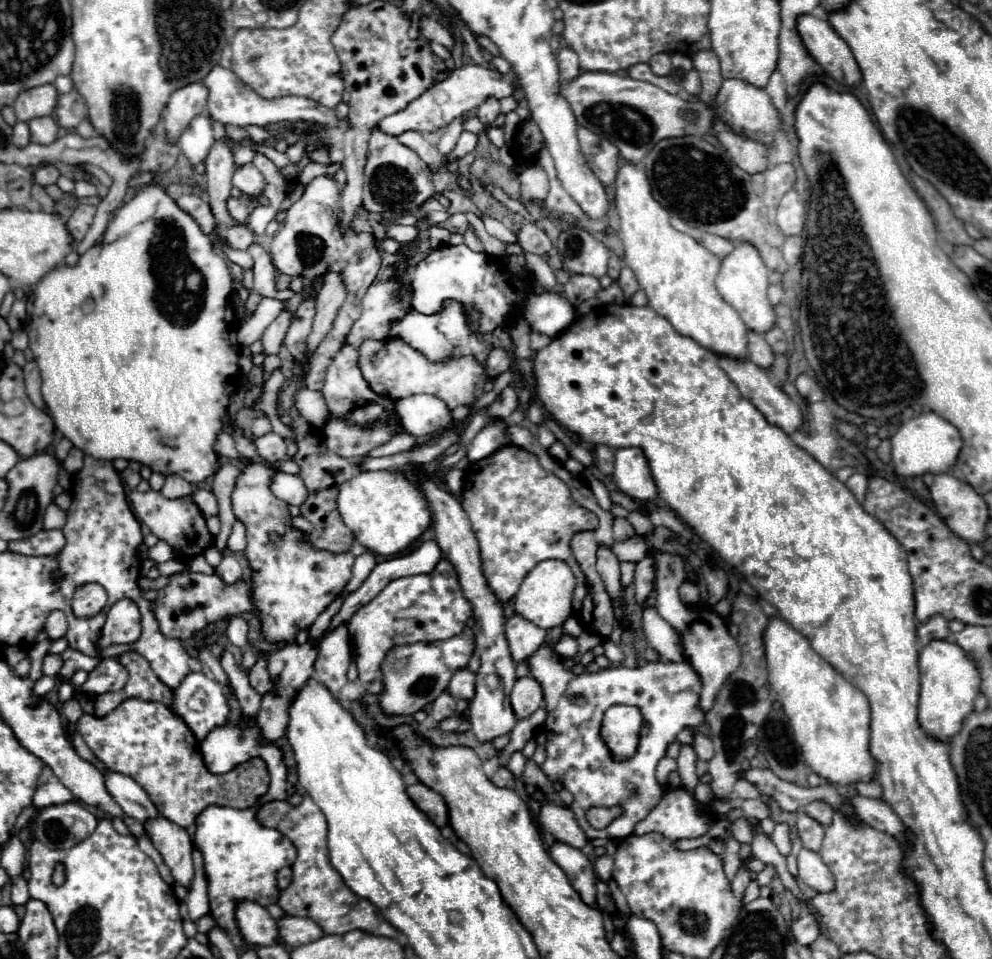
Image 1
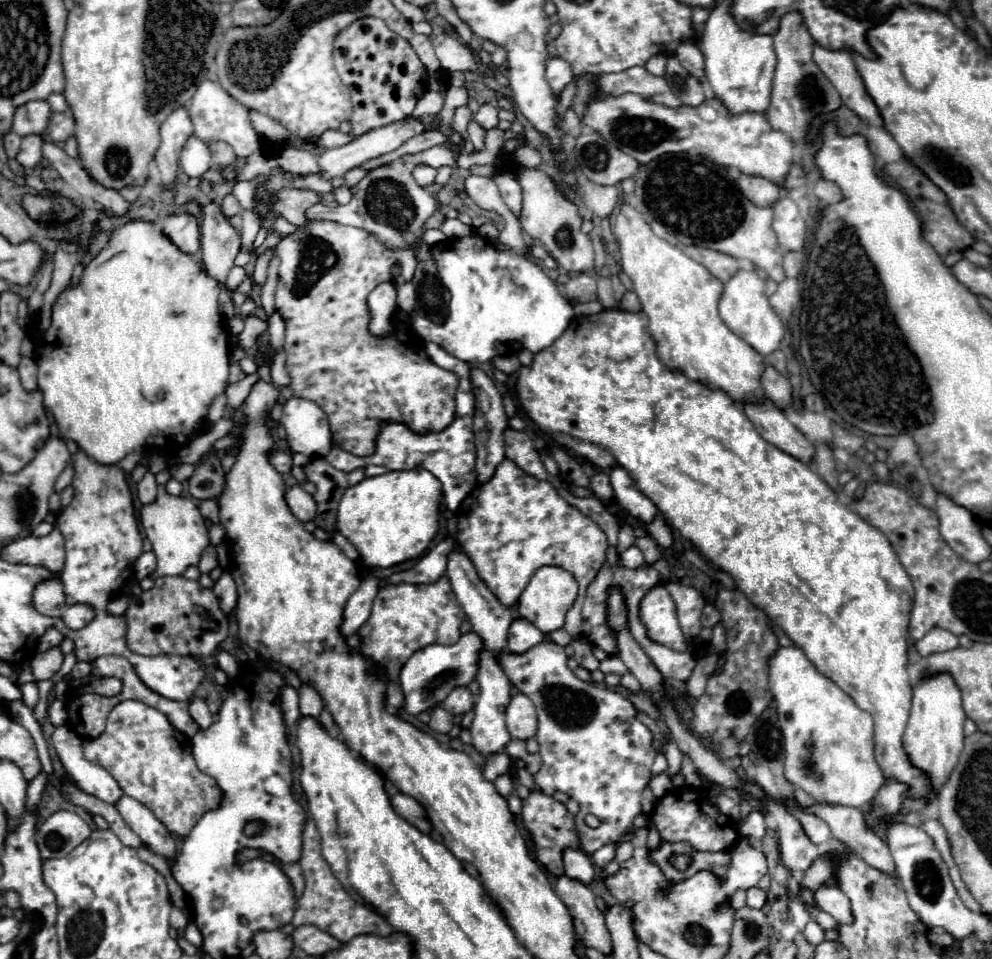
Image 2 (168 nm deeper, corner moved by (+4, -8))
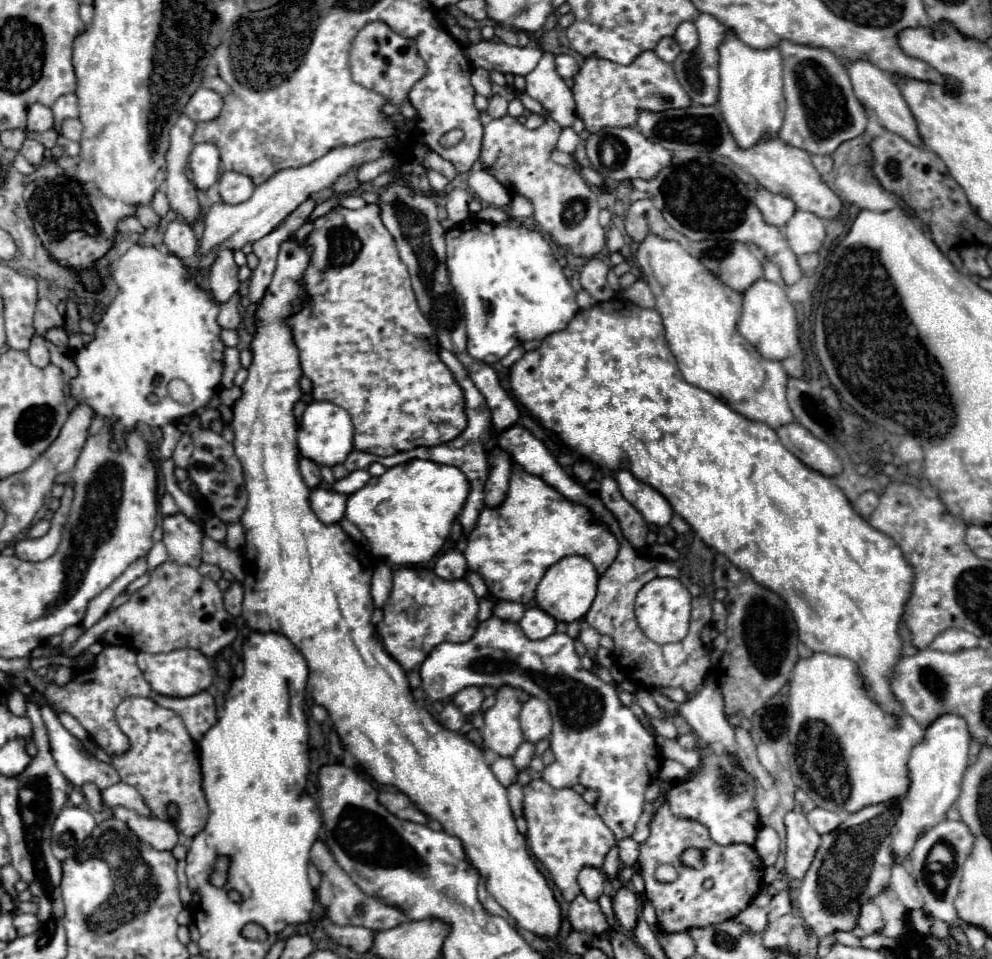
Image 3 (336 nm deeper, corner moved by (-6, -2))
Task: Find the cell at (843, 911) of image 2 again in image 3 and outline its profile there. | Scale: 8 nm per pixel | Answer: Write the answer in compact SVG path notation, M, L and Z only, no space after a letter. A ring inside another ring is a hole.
M866 902L860 906L860 914L858 914L858 926L866 932L866 934L874 934L882 928L882 912L874 902Z

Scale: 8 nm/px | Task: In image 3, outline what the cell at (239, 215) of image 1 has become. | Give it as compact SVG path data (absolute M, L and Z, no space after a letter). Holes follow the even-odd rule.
M224 172L218 182L220 196L226 204L242 204L254 192L254 182L238 172Z

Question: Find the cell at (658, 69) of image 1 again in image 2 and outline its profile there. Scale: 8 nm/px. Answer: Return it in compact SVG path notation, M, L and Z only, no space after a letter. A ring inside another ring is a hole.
M656 54L656 56L652 56L652 58L646 62L646 70L648 70L650 74L664 76L664 68L666 68L666 56L664 56L664 54Z

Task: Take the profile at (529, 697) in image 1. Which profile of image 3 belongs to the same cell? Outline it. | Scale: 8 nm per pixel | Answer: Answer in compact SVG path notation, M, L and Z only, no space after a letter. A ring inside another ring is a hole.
M534 696L528 702L524 702L520 712L520 726L522 726L524 738L532 744L546 738L552 730L552 716L550 716L548 704Z

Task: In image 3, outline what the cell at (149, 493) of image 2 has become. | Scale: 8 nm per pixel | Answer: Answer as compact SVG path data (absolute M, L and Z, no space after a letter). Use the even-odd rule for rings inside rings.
M168 492L160 496L160 512L162 512L162 516L170 516L170 514L178 512L178 506L176 506L174 498Z

